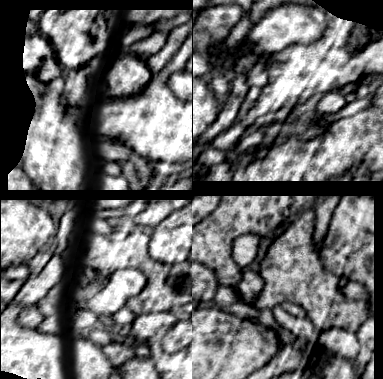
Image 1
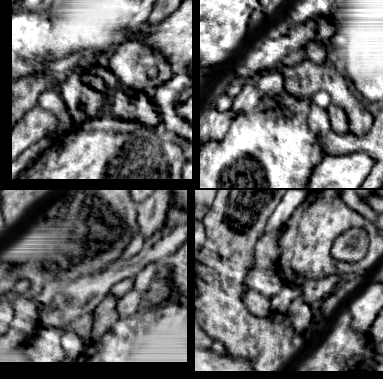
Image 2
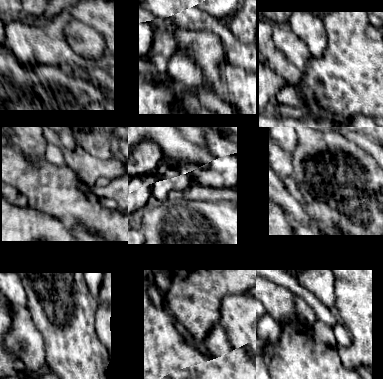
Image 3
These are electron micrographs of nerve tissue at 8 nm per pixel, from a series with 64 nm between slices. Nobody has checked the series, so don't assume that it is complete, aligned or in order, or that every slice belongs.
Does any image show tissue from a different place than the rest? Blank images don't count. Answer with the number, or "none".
none

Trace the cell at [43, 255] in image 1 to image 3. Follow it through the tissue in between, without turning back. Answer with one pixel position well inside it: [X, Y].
[89, 169]

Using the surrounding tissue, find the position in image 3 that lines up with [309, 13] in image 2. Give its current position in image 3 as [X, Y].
[365, 113]

